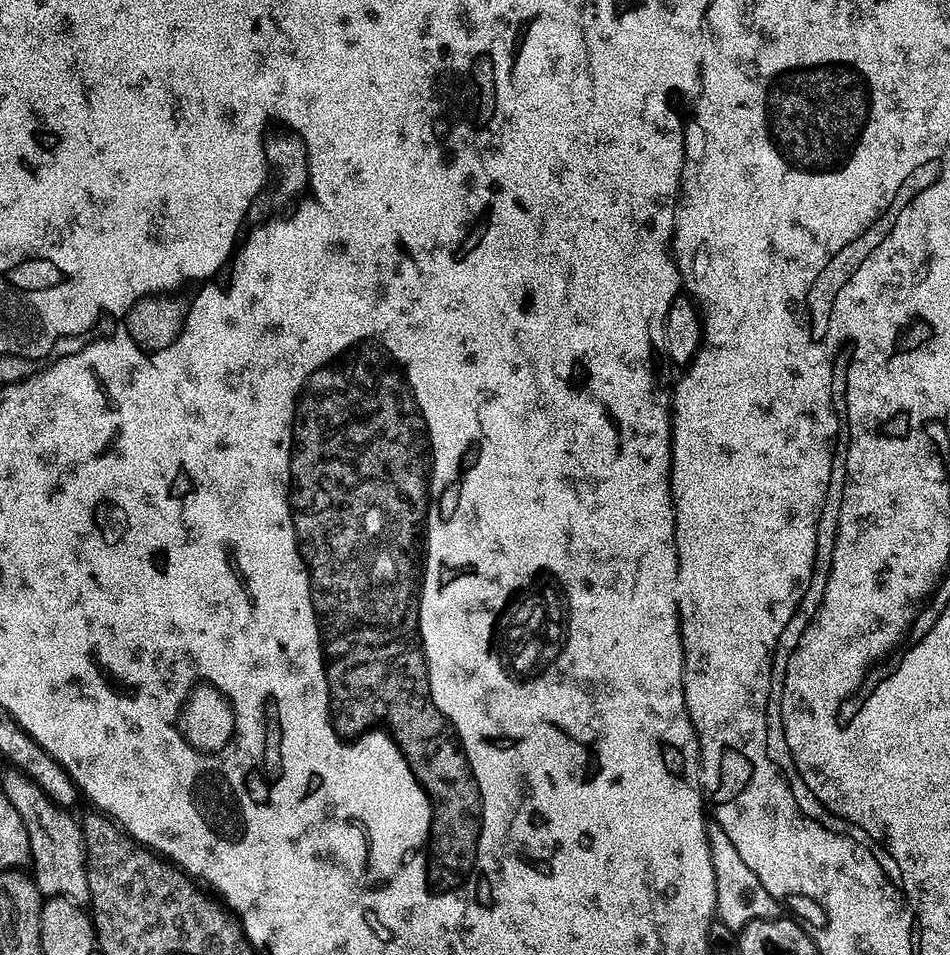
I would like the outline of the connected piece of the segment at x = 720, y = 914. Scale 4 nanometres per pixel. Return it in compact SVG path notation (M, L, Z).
M715 822L708 828L708 841L711 844L711 856L714 864L716 885L718 886L718 902L716 903L717 917L721 925L729 932L738 934L742 932L746 925L754 921L777 920L783 915L781 901L774 898L754 870L750 870L746 862L739 857L738 850L730 842L722 826Z

